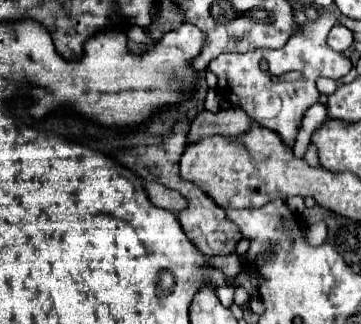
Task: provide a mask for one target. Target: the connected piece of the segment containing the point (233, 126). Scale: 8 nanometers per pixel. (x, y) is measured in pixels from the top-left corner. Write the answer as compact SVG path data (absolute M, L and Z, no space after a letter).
M228 108L220 112L202 110L188 132L188 142L198 142L204 136L212 134L242 134L252 126L252 120L240 108Z

